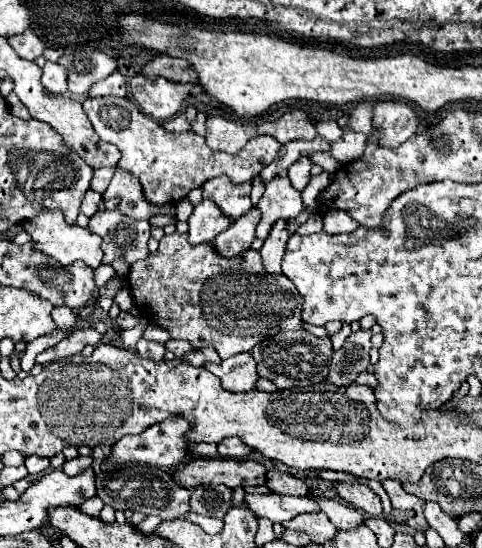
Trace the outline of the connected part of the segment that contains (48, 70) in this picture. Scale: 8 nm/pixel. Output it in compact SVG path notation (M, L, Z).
M46 61L44 73L42 73L42 85L52 95L68 95L66 69L62 69L62 65L58 65L58 63Z

